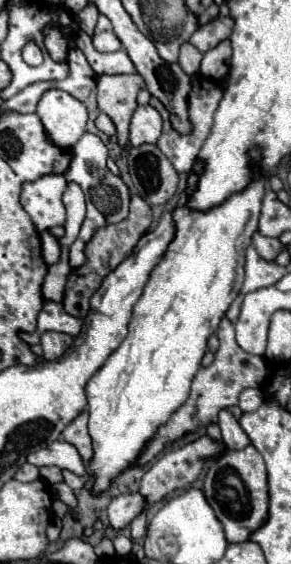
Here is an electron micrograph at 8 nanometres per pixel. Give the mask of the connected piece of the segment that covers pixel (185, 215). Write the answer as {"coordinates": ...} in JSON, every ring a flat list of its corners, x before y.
{"coordinates":[[195,160,187,186,179,198,177,208,173,210,175,236,167,246,163,258,153,268,149,282,133,306,133,316,129,322,129,334,121,342,121,346,107,358,107,362,93,374,87,384,87,400,89,400,89,434,93,440,95,456,89,462,91,472,95,476,95,492,101,492,109,486,109,480,127,470,145,442,153,436,153,432,169,420,169,416,187,400,191,390,191,380,201,366,201,358,207,350,209,336,217,330,219,320,227,312,233,298,239,294,239,286,243,280,243,252,251,242,251,236,257,230,261,200,265,194,267,180,255,178,249,186,237,194,231,194,223,204,217,204,209,210,193,210,189,206,189,198,193,190,197,190,197,182,201,178,201,170,205,170,205,162]]}

